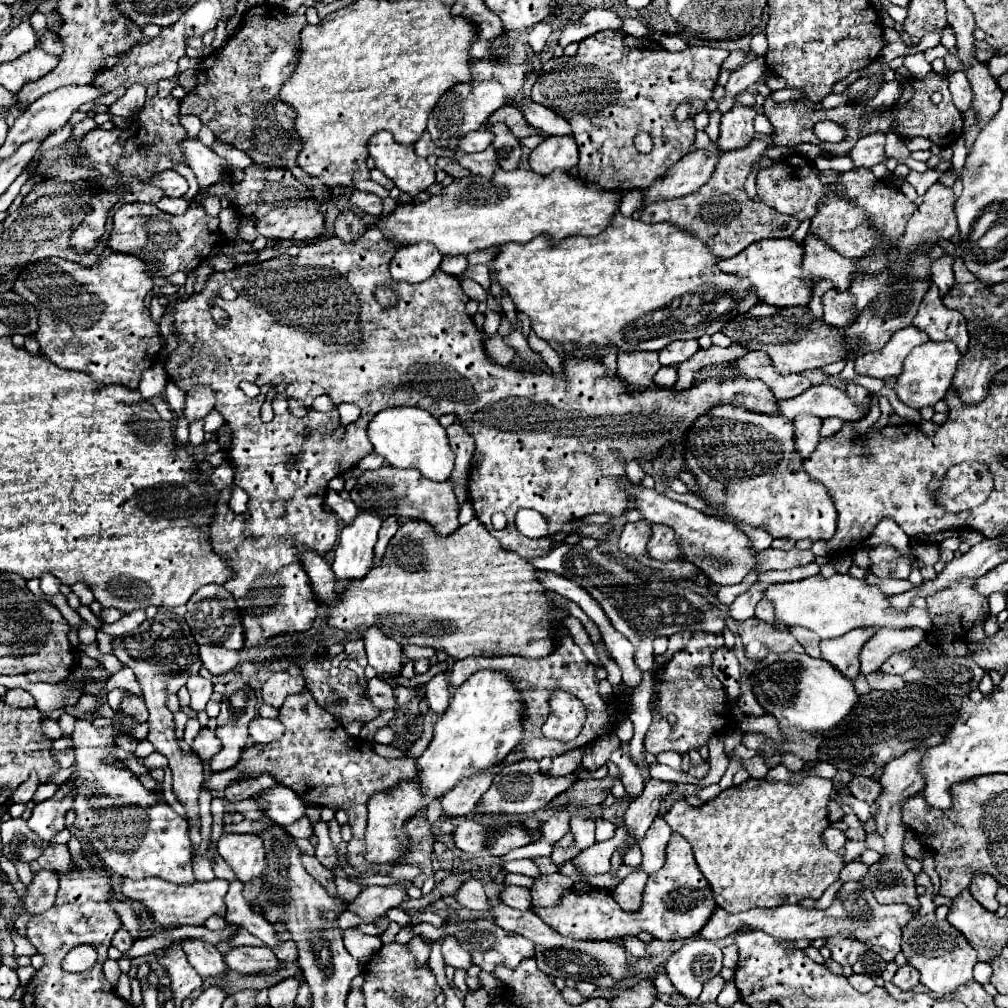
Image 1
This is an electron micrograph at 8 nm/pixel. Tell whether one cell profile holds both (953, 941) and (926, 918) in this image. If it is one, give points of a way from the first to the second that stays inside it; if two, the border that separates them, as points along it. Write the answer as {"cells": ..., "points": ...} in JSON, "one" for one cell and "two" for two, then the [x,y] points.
{"cells":"one","points":[[938,931]]}

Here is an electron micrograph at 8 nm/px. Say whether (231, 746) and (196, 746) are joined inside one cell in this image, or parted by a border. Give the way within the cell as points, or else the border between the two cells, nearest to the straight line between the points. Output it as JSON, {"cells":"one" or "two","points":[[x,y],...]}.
{"cells":"two","points":[[207,763],[212,759],[212,756],[215,756],[222,749],[222,743],[220,742],[220,739],[216,736],[215,731]]}

